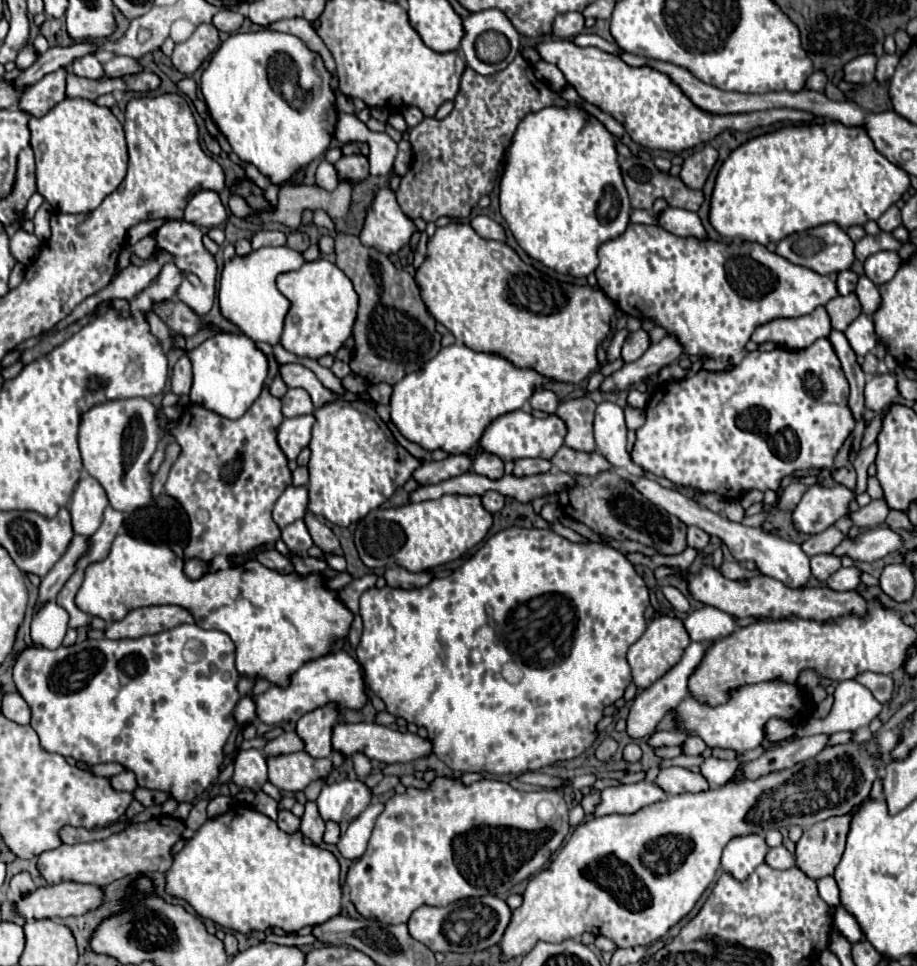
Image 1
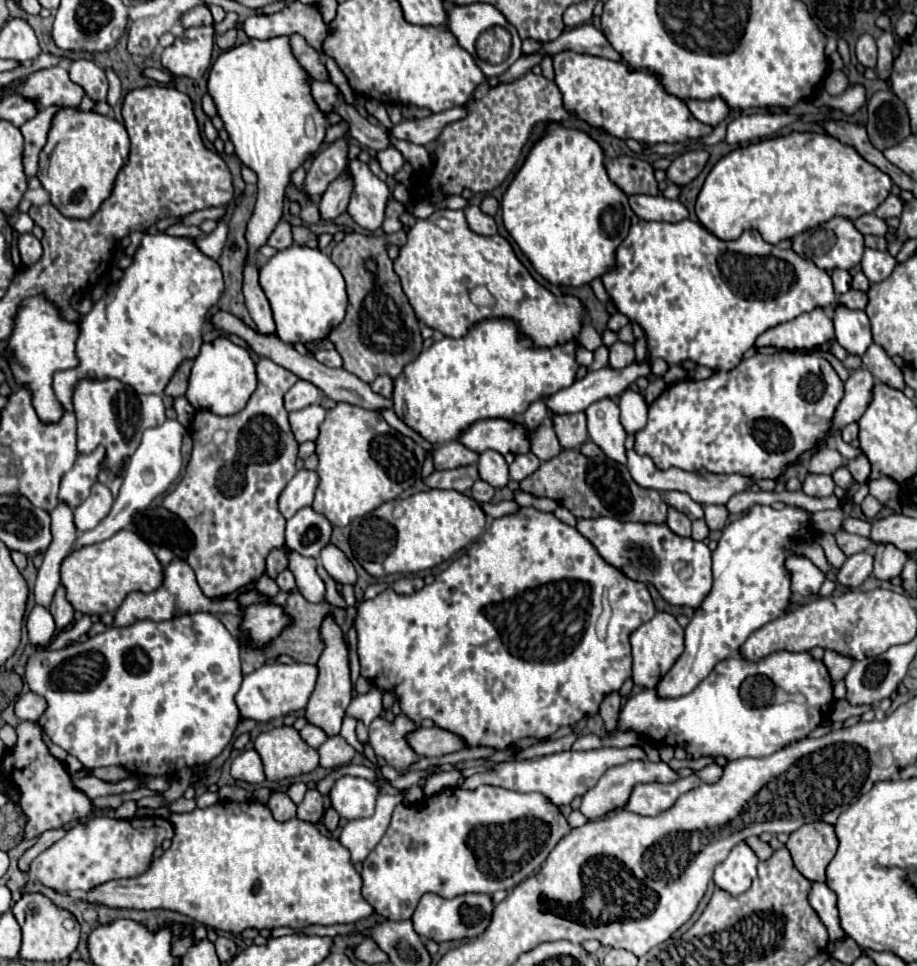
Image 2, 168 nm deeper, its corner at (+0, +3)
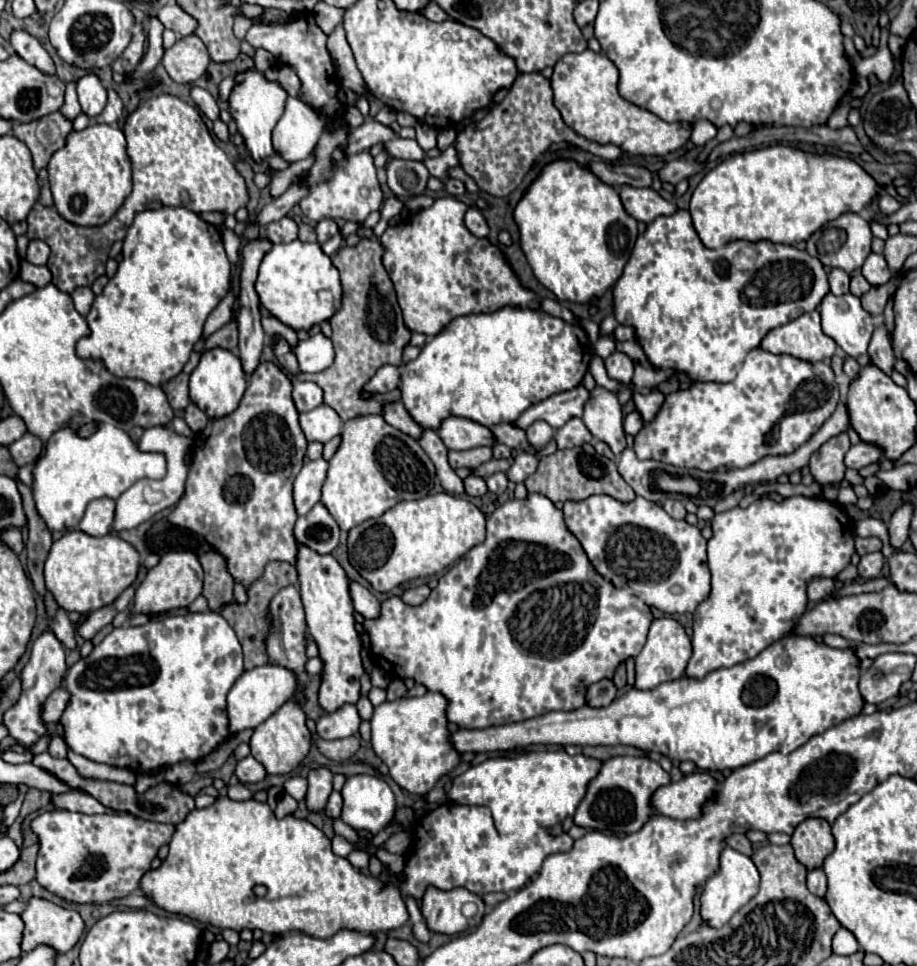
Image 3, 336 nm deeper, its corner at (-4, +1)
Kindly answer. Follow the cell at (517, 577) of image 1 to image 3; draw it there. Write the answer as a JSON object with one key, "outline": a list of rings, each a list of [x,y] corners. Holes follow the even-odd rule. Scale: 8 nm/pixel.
{"outline":[[[528,494],[524,500],[508,500],[502,506],[498,506],[486,524],[486,540],[478,546],[474,546],[470,552],[466,552],[438,582],[438,586],[432,590],[428,600],[420,606],[408,606],[404,604],[398,596],[388,598],[382,602],[382,616],[378,620],[366,620],[364,626],[370,634],[372,640],[372,660],[390,676],[400,676],[400,678],[414,678],[416,682],[424,684],[432,692],[442,692],[450,704],[448,704],[448,720],[452,724],[458,724],[460,728],[488,728],[488,726],[500,726],[500,724],[512,724],[518,720],[528,720],[534,716],[542,716],[552,710],[562,710],[562,708],[580,708],[586,704],[586,690],[590,684],[602,680],[602,678],[612,678],[614,670],[620,662],[624,662],[630,656],[638,656],[642,650],[648,628],[652,624],[652,612],[642,600],[636,596],[630,596],[626,590],[618,590],[594,572],[594,566],[590,564],[586,552],[582,552],[582,546],[574,538],[574,534],[566,528],[562,512],[554,506],[552,500],[548,500],[542,494]],[[502,544],[516,544],[516,546],[502,546]],[[520,548],[524,554],[520,554]],[[524,556],[524,558],[520,558]],[[516,560],[518,560],[518,570],[516,570]],[[522,562],[522,564],[520,564]],[[550,592],[550,604],[546,604],[544,594]]]}

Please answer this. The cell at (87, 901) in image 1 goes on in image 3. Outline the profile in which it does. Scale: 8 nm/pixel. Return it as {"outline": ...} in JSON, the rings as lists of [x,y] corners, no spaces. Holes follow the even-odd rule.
{"outline":[[[218,798],[204,810],[194,810],[176,826],[170,840],[170,852],[158,870],[150,870],[142,878],[142,890],[160,908],[188,916],[192,920],[212,924],[218,928],[232,928],[236,932],[250,928],[268,934],[304,932],[314,938],[330,938],[338,930],[360,930],[366,934],[388,932],[408,922],[400,888],[386,884],[382,878],[360,874],[346,858],[340,858],[330,848],[330,838],[308,820],[294,816],[276,818],[268,804],[252,800],[234,802],[230,798]],[[254,886],[264,886],[264,898],[254,894]]]}

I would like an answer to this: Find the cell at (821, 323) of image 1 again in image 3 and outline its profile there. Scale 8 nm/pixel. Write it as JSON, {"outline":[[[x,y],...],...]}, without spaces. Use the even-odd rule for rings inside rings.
{"outline":[[[812,310],[800,318],[770,330],[760,348],[772,354],[790,354],[804,362],[820,362],[832,358],[836,342],[820,328],[820,314]]]}

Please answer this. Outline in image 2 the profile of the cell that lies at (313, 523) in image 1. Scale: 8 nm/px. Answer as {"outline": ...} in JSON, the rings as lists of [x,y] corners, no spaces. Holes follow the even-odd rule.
{"outline":[[[332,542],[322,548],[320,562],[336,582],[340,582],[340,584],[354,584],[356,582],[356,570],[354,570],[352,562]]]}

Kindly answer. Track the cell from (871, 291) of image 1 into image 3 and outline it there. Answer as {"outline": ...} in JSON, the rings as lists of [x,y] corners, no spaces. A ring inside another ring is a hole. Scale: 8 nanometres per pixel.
{"outline":[[[852,274],[852,280],[850,280],[850,292],[854,294],[854,296],[862,296],[862,294],[866,294],[868,290],[870,290],[872,286],[866,282],[866,278],[862,276],[862,274]]]}

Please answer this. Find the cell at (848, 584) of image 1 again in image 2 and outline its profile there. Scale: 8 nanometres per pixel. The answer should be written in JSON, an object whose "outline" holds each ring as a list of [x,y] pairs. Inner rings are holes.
{"outline":[[[858,552],[848,556],[844,566],[838,570],[838,582],[848,588],[858,588],[872,574],[872,556]]]}

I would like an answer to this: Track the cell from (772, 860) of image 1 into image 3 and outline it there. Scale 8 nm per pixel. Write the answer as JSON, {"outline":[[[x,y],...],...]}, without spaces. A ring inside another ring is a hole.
{"outline":[[[730,834],[730,836],[724,840],[724,844],[730,846],[730,848],[734,848],[734,850],[738,850],[738,852],[742,852],[742,854],[746,854],[746,856],[750,856],[750,852],[752,852],[750,840],[748,840],[744,834]]]}

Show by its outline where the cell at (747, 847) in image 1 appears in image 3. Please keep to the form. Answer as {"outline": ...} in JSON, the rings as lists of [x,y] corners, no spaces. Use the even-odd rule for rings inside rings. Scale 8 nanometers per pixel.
{"outline":[[[726,846],[720,854],[720,868],[714,876],[710,876],[704,886],[702,886],[702,894],[700,894],[700,916],[702,922],[706,922],[712,928],[722,928],[744,904],[750,902],[752,896],[756,896],[758,892],[758,884],[760,884],[760,876],[758,870],[754,866],[754,862],[736,852],[734,848]]]}

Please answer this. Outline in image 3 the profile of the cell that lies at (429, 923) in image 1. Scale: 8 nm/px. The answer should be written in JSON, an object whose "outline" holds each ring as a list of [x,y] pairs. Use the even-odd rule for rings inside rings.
{"outline":[[[428,886],[422,896],[422,914],[428,922],[428,928],[442,934],[458,934],[470,926],[478,926],[484,916],[484,902],[480,896],[468,892],[466,888],[440,890],[436,886]],[[466,902],[474,902],[478,912],[472,918],[462,914],[462,906]]]}

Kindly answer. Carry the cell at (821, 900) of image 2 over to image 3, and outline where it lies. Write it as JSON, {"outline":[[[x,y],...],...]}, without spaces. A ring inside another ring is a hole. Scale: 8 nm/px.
{"outline":[[[814,868],[808,872],[806,876],[806,884],[810,888],[810,892],[814,892],[816,896],[824,896],[826,894],[826,874],[822,868]]]}

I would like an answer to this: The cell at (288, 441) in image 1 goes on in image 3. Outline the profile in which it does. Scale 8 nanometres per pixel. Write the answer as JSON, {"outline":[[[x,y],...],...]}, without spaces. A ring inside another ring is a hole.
{"outline":[[[320,404],[318,408],[300,414],[300,426],[306,434],[308,442],[328,442],[342,430],[340,416],[328,408],[326,404]]]}

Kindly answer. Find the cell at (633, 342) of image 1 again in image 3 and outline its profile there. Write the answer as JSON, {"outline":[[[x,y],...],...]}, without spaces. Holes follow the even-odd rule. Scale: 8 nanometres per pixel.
{"outline":[[[614,352],[614,354],[610,354],[610,356],[604,360],[604,364],[606,364],[606,372],[608,372],[608,376],[610,376],[612,380],[618,380],[618,382],[624,382],[624,384],[632,382],[634,364],[632,364],[632,360],[630,360],[626,354]]]}

